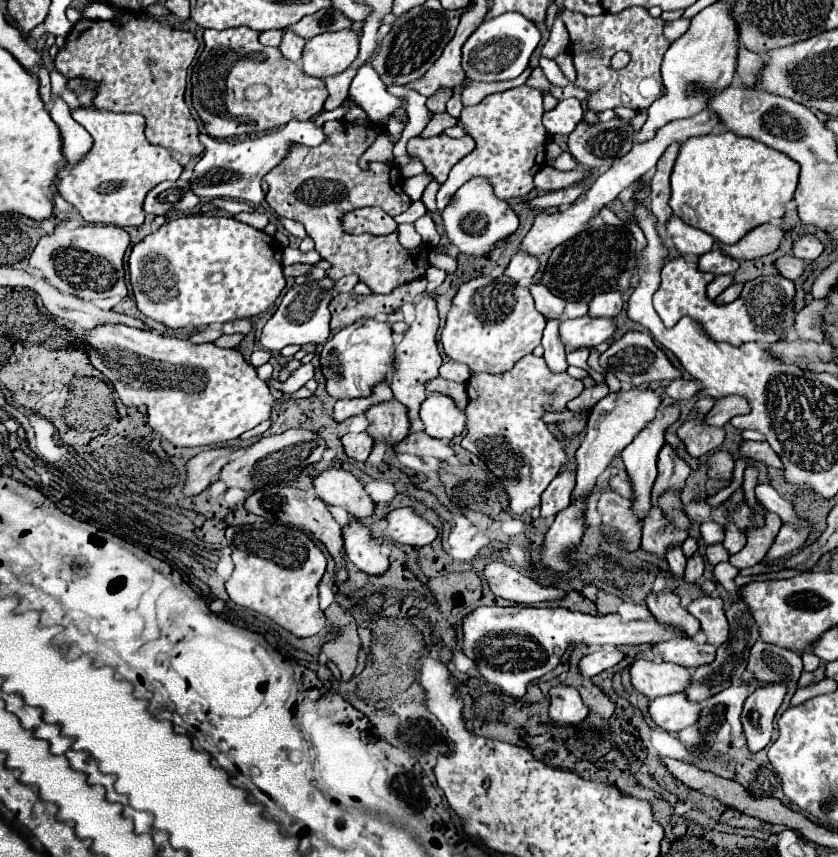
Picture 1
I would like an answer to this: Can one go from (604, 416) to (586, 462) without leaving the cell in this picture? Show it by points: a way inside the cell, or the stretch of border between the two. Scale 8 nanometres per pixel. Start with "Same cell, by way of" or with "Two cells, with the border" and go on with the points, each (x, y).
Same cell, by way of (594, 455)

